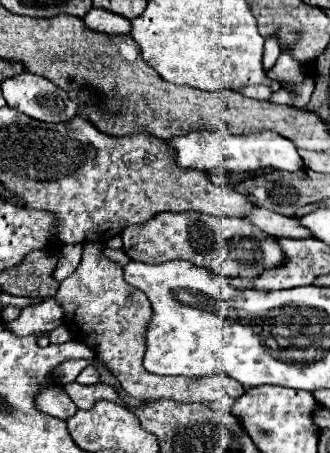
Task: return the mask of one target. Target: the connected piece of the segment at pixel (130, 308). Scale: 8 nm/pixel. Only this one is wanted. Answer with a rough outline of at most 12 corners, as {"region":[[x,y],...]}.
{"region":[[100,244],[54,300],[136,400],[216,402],[234,378],[146,372],[152,306]]}

